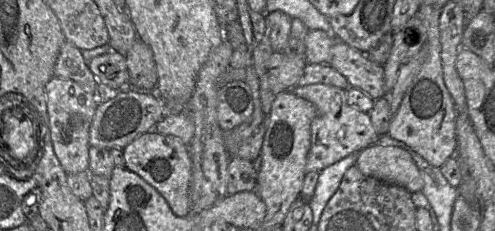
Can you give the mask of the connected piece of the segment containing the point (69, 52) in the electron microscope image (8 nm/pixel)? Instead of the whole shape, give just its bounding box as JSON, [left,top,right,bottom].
[54,41,99,93]

